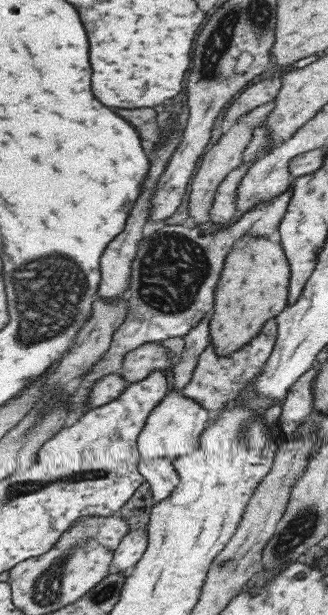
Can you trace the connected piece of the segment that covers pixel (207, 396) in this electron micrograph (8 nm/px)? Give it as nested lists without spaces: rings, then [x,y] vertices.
[[[270,318],[266,320],[265,327],[254,340],[238,351],[231,353],[228,358],[218,354],[211,343],[200,355],[192,381],[183,389],[183,394],[195,399],[212,412],[226,407],[229,401],[238,397],[238,394],[249,384],[249,381],[264,371],[266,360],[272,355],[276,339],[277,324],[275,318]]]

